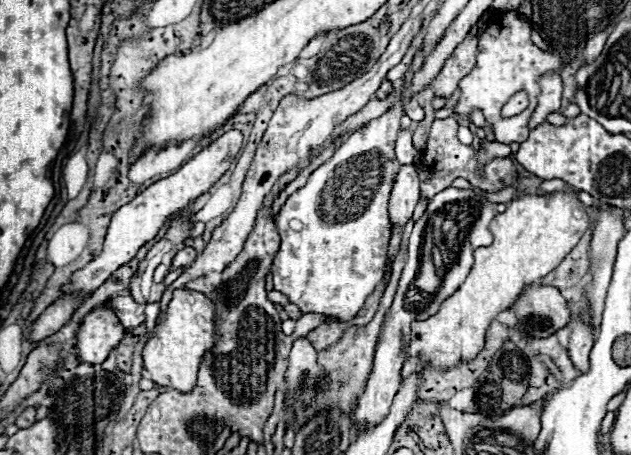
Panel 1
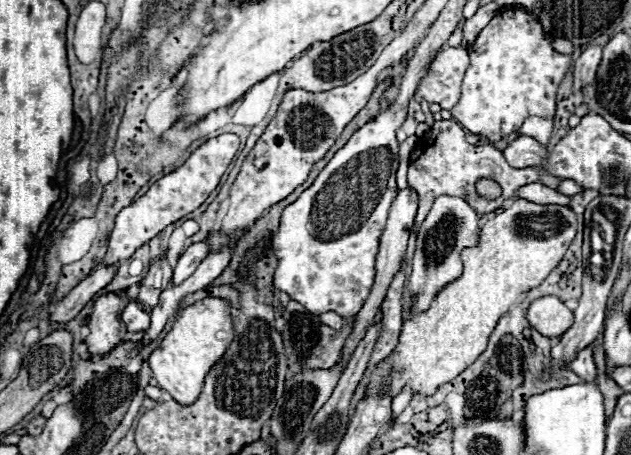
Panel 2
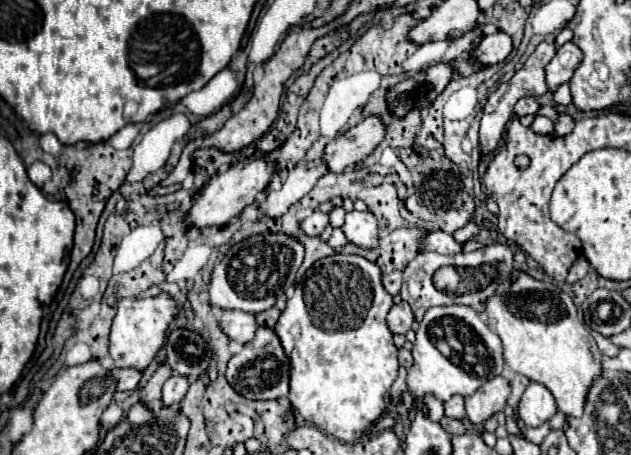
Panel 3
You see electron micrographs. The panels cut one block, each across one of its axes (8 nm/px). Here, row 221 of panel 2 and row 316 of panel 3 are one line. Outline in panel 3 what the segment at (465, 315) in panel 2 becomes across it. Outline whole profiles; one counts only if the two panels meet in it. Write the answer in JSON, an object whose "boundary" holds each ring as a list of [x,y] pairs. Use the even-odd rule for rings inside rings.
{"boundary":[[[522,272],[512,282],[508,294],[504,296],[496,294],[486,302],[486,314],[496,322],[494,332],[502,340],[506,366],[512,372],[524,374],[528,380],[544,384],[552,392],[558,410],[562,410],[566,416],[582,416],[586,404],[586,392],[590,390],[590,384],[594,384],[594,380],[602,376],[602,356],[590,334],[590,328],[586,328],[586,324],[576,316],[576,306],[572,298],[566,292],[562,292],[556,284],[534,280],[532,276]]]}

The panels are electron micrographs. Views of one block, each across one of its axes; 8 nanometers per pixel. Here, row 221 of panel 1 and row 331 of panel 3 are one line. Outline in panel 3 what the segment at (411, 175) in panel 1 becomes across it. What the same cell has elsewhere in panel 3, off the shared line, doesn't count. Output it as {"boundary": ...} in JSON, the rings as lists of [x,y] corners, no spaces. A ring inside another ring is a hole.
{"boundary":[[[406,302],[392,306],[392,310],[388,312],[388,328],[392,334],[404,334],[406,336],[412,322],[414,322],[414,314]]]}

